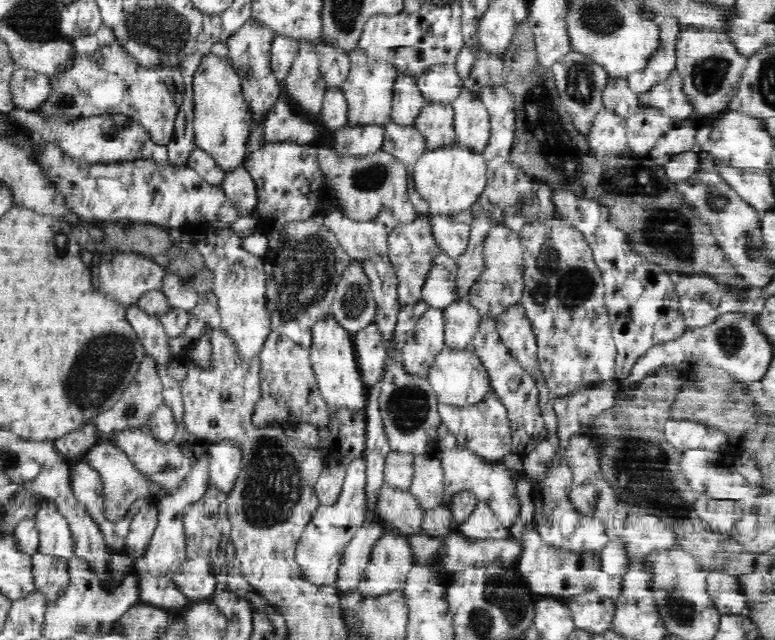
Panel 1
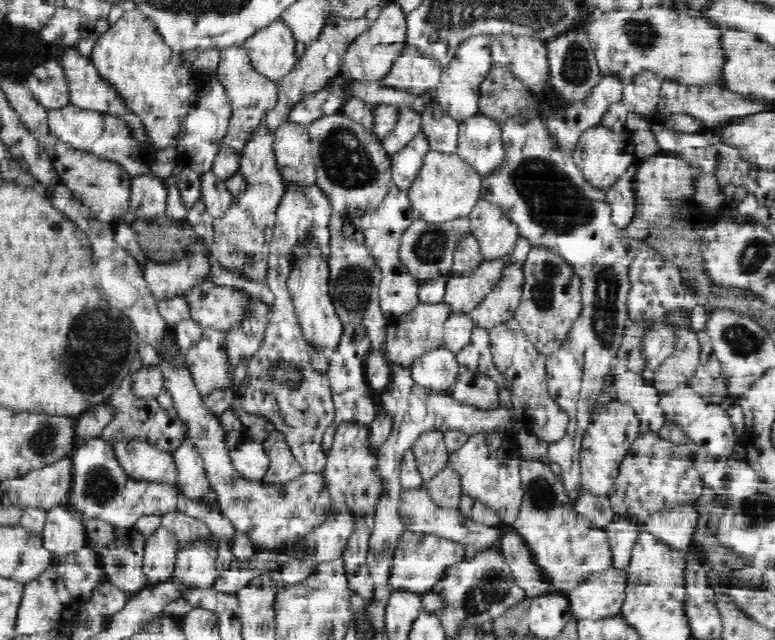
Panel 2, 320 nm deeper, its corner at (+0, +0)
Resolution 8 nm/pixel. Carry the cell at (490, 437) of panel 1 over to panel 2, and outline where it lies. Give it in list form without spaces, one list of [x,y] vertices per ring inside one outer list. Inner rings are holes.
[[[463,369],[458,382],[452,386],[451,396],[458,402],[471,406],[480,412],[498,410],[500,404],[500,388],[494,379]]]

